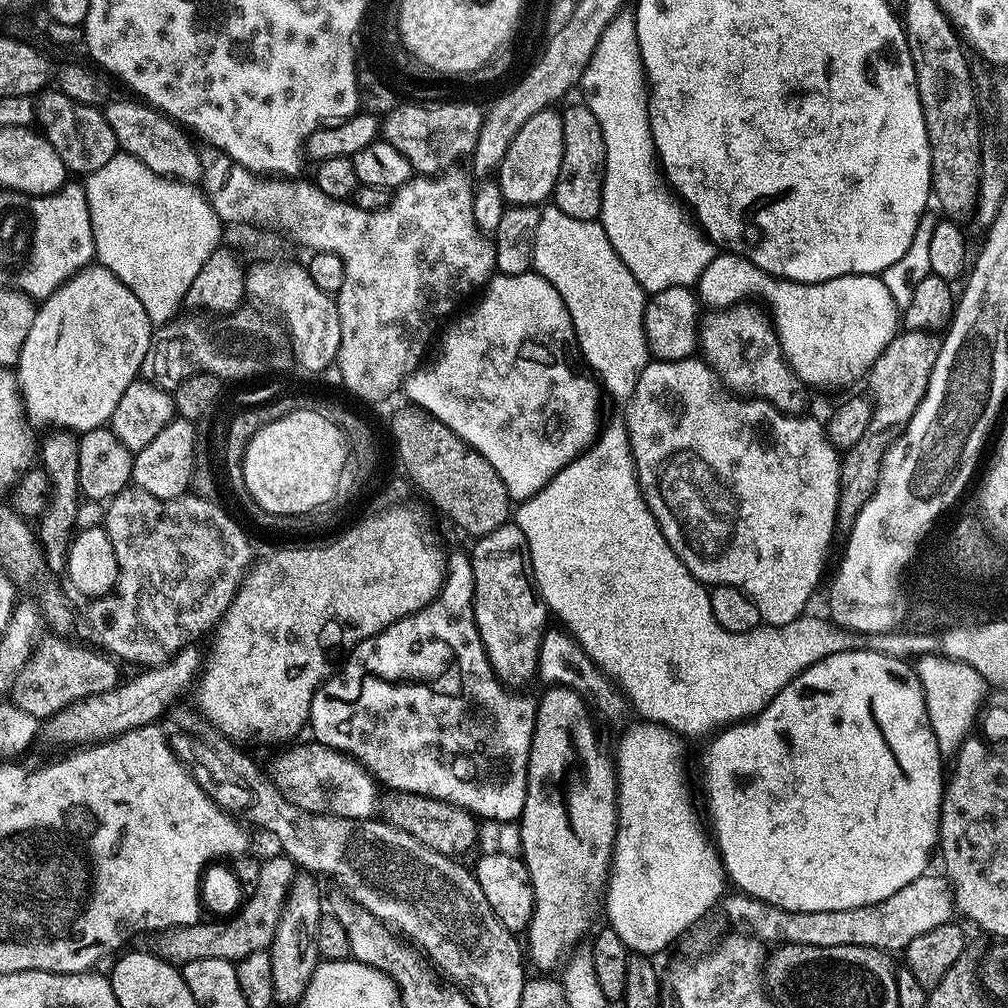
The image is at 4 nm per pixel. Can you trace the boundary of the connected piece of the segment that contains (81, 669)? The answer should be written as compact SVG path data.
M41 635L28 661L12 680L11 703L16 704L18 710L26 710L26 714L34 714L36 721L43 722L76 700L115 688L118 683L116 662L101 655L76 644L67 644L56 636Z

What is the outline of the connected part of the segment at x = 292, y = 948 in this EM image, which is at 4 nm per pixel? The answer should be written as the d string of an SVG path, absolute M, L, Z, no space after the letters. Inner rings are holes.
M298 874L288 888L288 897L284 899L284 909L280 911L276 933L268 952L272 971L272 999L277 1005L295 1005L304 996L304 990L320 955L316 949L316 931L322 915L322 888L315 875Z

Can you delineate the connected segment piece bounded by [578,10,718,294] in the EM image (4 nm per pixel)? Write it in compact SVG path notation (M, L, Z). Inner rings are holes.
M621 11L606 26L578 88L584 91L583 103L594 110L606 142L604 193L598 223L606 230L610 246L626 262L645 293L695 285L702 270L718 254L718 248L686 211L658 163L656 144L652 141L650 85L636 37L636 17L631 11Z

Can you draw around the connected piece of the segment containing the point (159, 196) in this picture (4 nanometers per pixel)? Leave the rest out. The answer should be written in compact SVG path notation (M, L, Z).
M118 154L110 158L106 166L87 173L82 185L86 202L89 204L95 259L103 267L112 271L127 287L132 284L132 268L128 268L128 252L132 252L132 248L211 248L214 250L221 247L220 215L212 209L212 203L207 200L207 197L198 200L200 190L195 183L185 183L182 180L160 176L138 158Z

